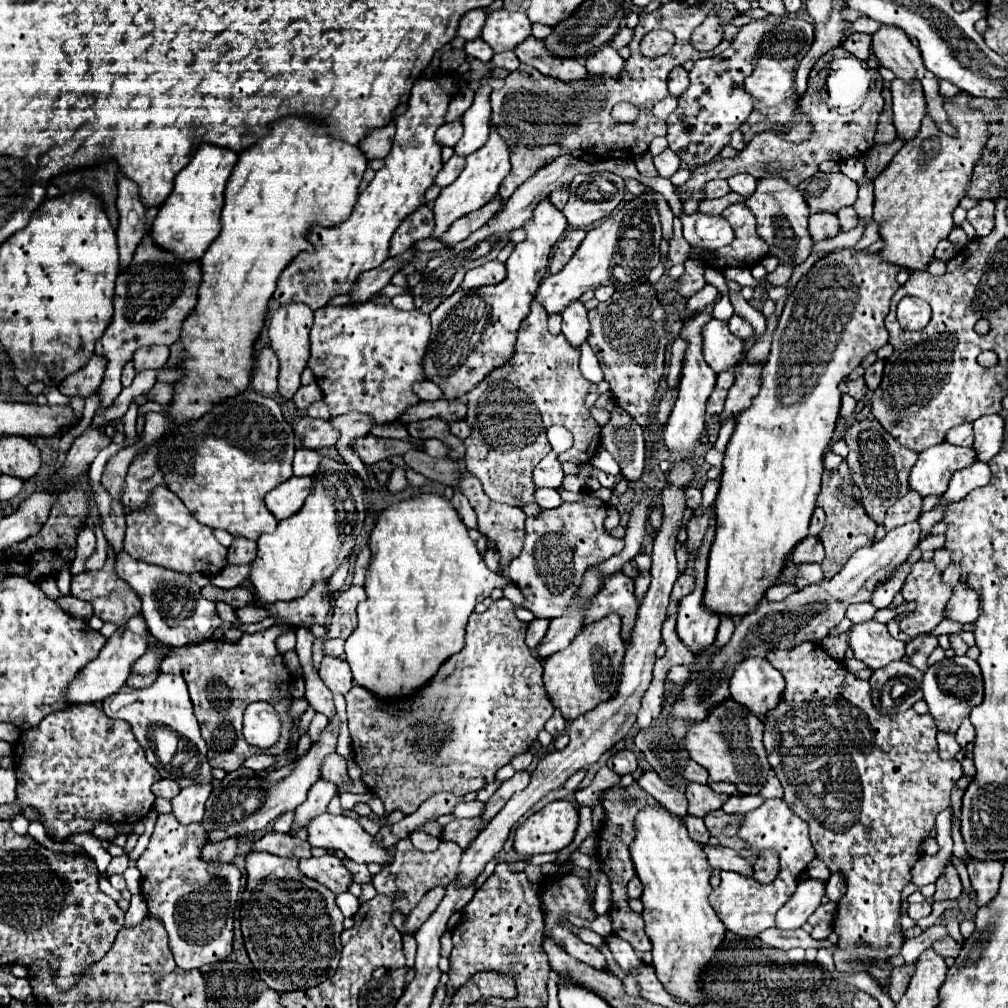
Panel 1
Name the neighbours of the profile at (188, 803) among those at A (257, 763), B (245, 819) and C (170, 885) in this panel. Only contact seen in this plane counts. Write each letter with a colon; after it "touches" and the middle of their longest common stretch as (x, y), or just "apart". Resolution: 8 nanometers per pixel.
A: apart
B: touches (206, 802)
C: touches (183, 823)

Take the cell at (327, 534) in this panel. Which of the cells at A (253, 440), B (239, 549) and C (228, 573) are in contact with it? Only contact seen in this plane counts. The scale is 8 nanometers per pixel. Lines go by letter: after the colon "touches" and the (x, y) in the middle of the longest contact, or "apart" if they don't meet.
A: touches (268, 532)
B: touches (256, 553)
C: touches (248, 572)

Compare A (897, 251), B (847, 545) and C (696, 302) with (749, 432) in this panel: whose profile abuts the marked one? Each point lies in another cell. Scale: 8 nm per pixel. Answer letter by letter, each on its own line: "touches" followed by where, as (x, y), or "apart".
A: touches (887, 262)
B: touches (820, 487)
C: apart

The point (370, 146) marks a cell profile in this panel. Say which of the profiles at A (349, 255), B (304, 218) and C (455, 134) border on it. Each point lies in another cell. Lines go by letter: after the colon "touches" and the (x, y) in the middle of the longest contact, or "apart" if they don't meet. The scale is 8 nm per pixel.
A: touches (392, 138)
B: touches (361, 153)
C: apart

